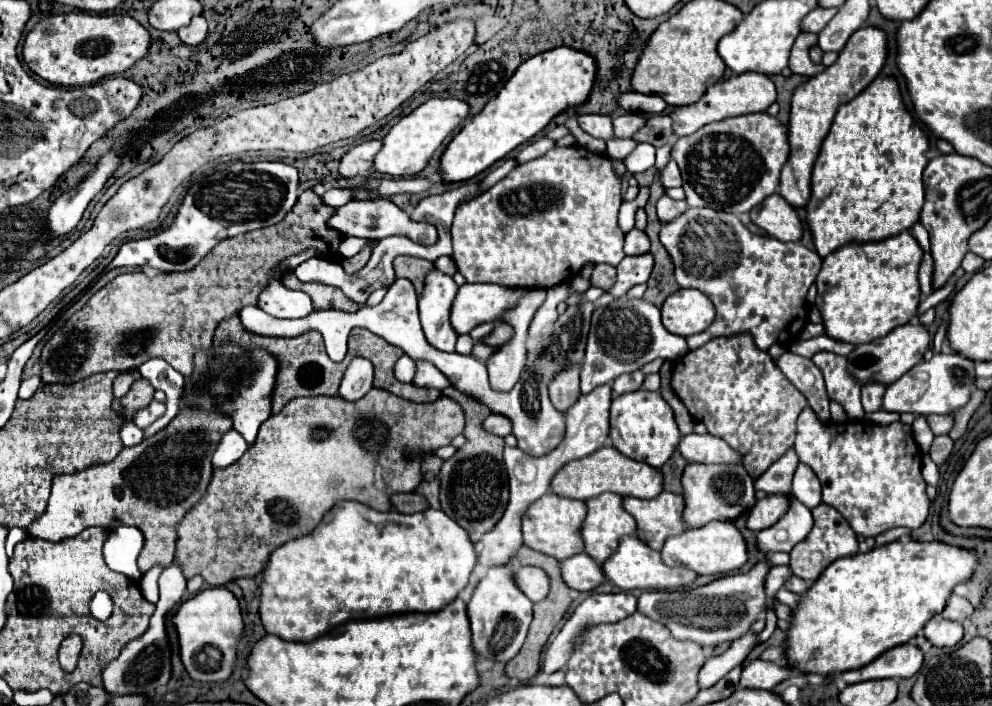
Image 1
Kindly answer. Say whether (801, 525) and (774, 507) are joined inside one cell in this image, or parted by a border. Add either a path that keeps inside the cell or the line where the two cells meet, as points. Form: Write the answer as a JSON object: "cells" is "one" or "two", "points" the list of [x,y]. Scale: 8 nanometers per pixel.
{"cells":"two","points":[[756,532],[772,527],[783,515],[786,515],[792,503],[792,497]]}

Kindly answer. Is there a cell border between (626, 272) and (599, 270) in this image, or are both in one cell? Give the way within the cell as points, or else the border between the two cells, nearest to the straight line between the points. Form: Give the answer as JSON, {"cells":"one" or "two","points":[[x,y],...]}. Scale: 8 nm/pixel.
{"cells":"two","points":[[607,293],[613,288],[613,285],[615,285],[615,281],[617,278],[616,266]]}

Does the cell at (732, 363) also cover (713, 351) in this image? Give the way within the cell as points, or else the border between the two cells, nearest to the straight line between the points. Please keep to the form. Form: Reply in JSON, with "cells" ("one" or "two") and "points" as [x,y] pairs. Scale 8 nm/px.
{"cells":"one","points":[[725,352]]}

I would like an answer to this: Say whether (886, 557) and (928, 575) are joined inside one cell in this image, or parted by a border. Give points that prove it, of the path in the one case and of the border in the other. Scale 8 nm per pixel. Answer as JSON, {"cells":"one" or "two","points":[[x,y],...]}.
{"cells":"one","points":[[898,581],[931,580]]}

